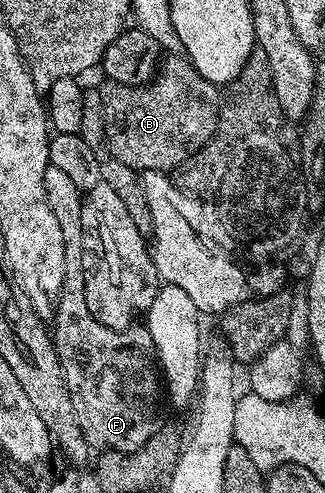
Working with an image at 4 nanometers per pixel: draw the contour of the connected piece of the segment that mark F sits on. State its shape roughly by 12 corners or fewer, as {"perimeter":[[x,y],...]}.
{"perimeter":[[69,273],[52,320],[91,449],[130,454],[156,431],[147,327],[106,328]]}

